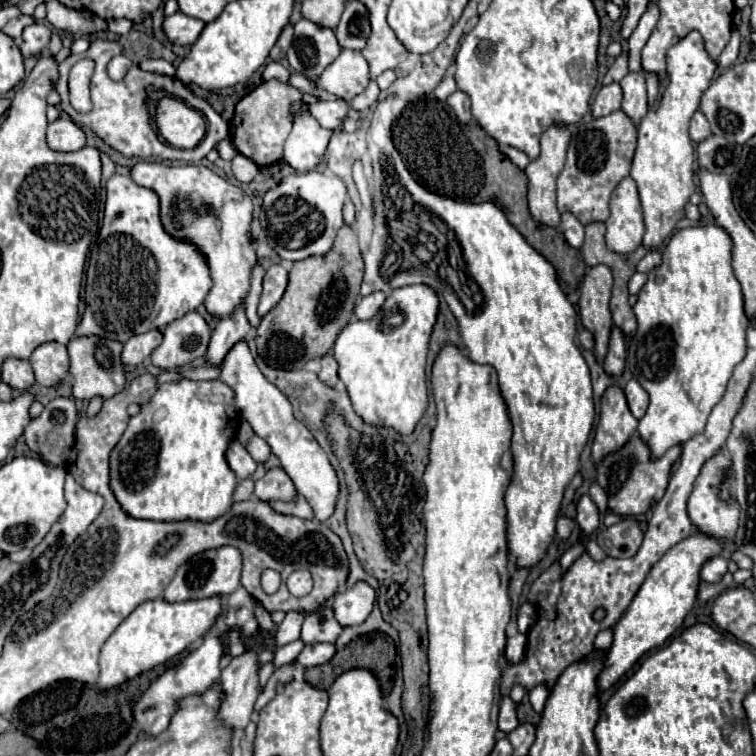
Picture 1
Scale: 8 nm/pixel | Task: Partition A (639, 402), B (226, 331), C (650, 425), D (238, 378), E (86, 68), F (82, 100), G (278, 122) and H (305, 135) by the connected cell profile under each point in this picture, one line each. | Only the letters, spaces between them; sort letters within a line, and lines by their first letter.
A
B
C
D
E F
G
H

